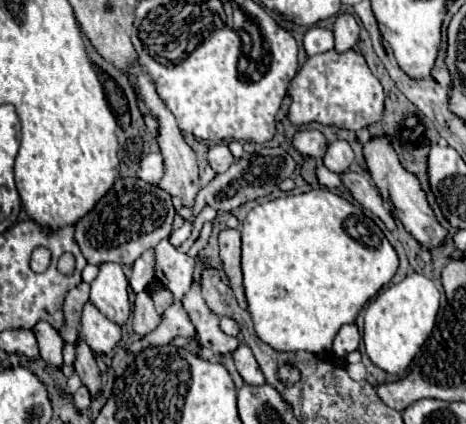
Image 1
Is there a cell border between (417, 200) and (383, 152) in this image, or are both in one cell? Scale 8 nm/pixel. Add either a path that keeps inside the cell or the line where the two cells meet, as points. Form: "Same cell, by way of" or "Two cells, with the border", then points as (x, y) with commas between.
Same cell, by way of (392, 162)

